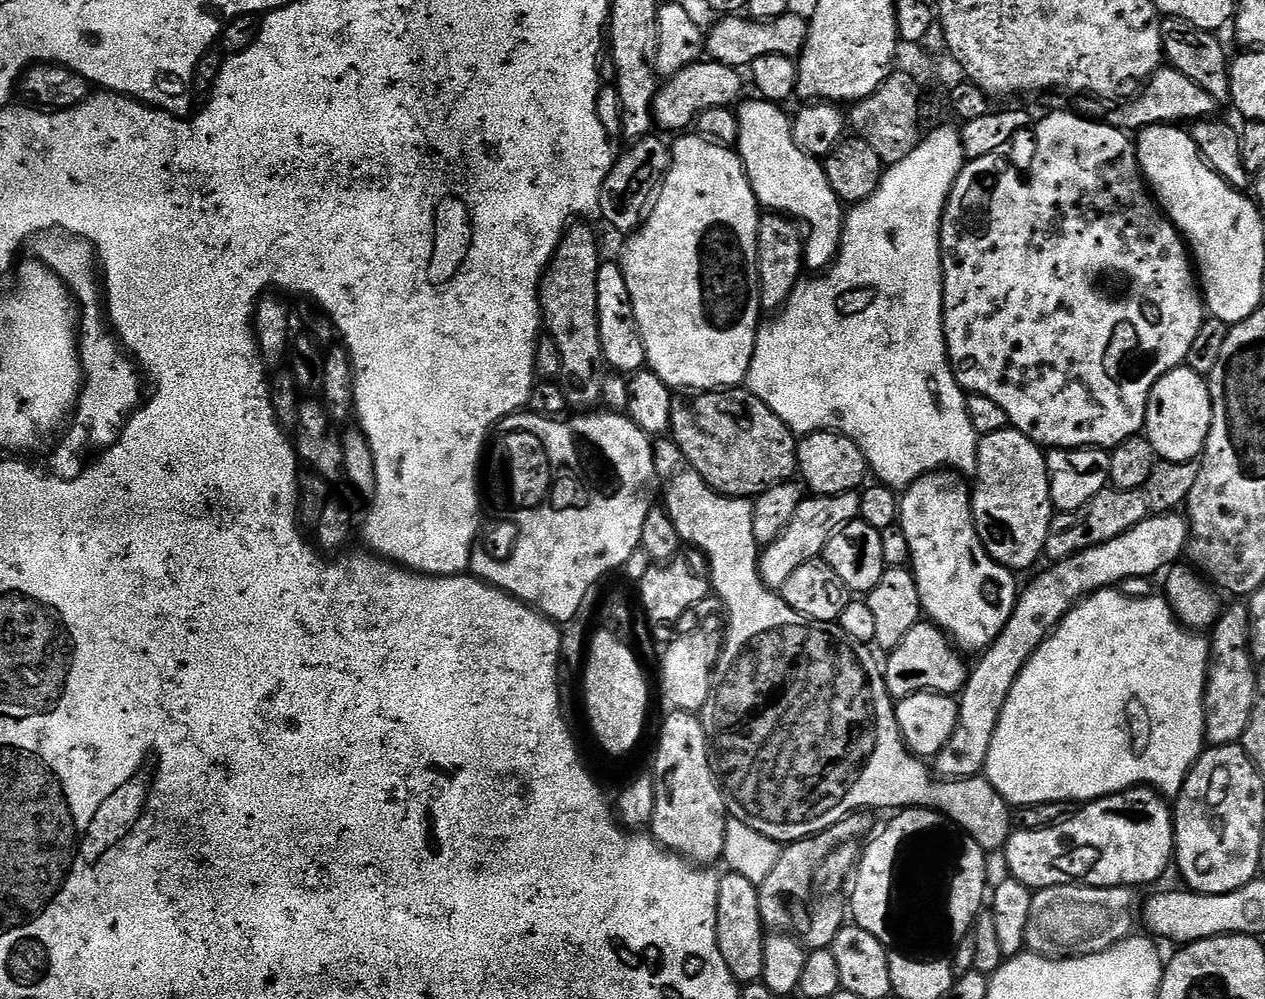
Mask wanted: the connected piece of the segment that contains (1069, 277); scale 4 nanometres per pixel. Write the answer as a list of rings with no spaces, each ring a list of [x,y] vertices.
[[[1052,112],[1049,116],[1042,117],[1040,125],[1036,128],[1036,153],[1032,156],[1032,169],[1029,170],[1028,177],[1025,180],[1020,180],[1019,170],[1004,157],[1004,154],[983,156],[977,160],[967,161],[954,182],[952,192],[948,195],[948,204],[944,207],[944,217],[940,223],[940,253],[944,259],[944,341],[948,344],[948,361],[952,364],[952,372],[956,375],[956,380],[965,393],[985,396],[993,402],[998,402],[998,406],[1002,406],[1002,410],[1006,410],[1008,423],[1011,427],[1024,432],[1034,443],[1048,450],[1066,448],[1111,450],[1137,435],[1144,426],[1152,387],[1156,385],[1158,378],[1165,376],[1172,368],[1181,367],[1187,361],[1194,337],[1197,336],[1198,330],[1202,330],[1206,319],[1206,305],[1202,289],[1198,283],[1197,273],[1194,271],[1193,261],[1190,259],[1187,243],[1180,231],[1176,229],[1175,224],[1168,219],[1159,203],[1154,199],[1153,193],[1140,171],[1140,166],[1134,159],[1134,144],[1129,133],[1119,127],[1116,128],[1111,128],[1108,124],[1095,124],[1092,120],[1083,120],[1082,117],[1075,116],[1072,112]]]

